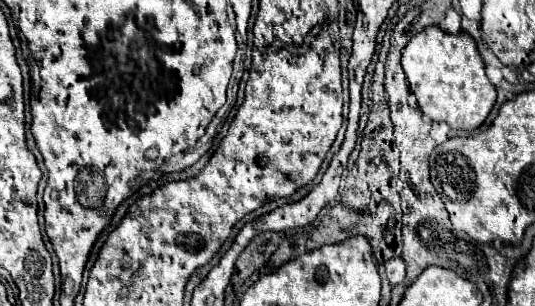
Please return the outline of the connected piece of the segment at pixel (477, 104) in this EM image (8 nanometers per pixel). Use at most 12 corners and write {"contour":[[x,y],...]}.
{"contour":[[436,25],[402,49],[420,111],[478,129],[496,89],[468,33]]}

